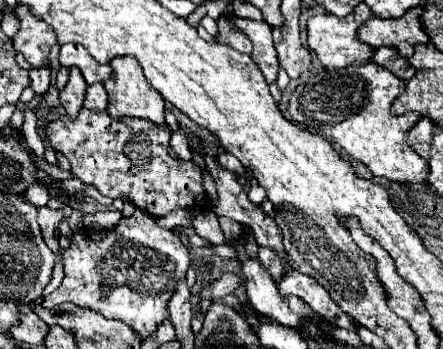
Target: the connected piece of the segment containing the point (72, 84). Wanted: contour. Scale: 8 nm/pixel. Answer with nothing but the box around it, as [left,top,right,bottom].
[59,69,85,117]

